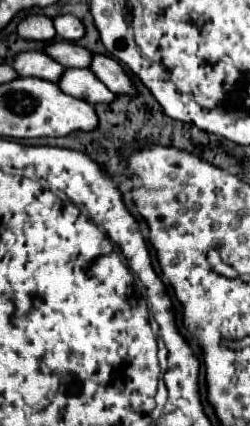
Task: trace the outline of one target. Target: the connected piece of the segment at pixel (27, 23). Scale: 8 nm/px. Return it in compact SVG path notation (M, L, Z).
M29 16L17 26L17 34L25 40L35 40L35 42L51 42L55 38L55 28L53 20L47 16Z

